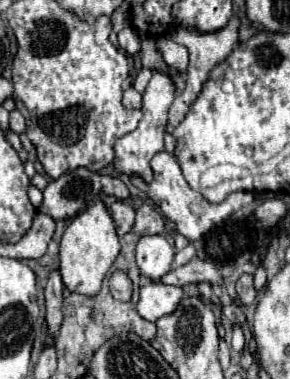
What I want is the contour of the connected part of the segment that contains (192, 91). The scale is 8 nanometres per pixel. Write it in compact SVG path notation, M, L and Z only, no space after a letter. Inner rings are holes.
M231 18L229 24L227 24L223 30L215 32L215 34L199 34L197 30L183 30L183 28L179 28L179 30L173 32L173 40L179 42L179 44L183 44L183 46L189 50L189 68L187 68L187 80L185 80L187 86L185 86L185 90L183 90L181 96L179 96L179 94L175 96L175 100L173 100L171 108L169 108L169 124L171 124L173 128L175 128L179 122L183 122L183 118L187 116L189 106L195 102L195 98L199 96L203 84L209 80L211 70L213 70L219 62L223 62L223 58L227 58L227 54L233 50L235 42L237 42L237 30L239 30L239 20L237 20L237 18Z

